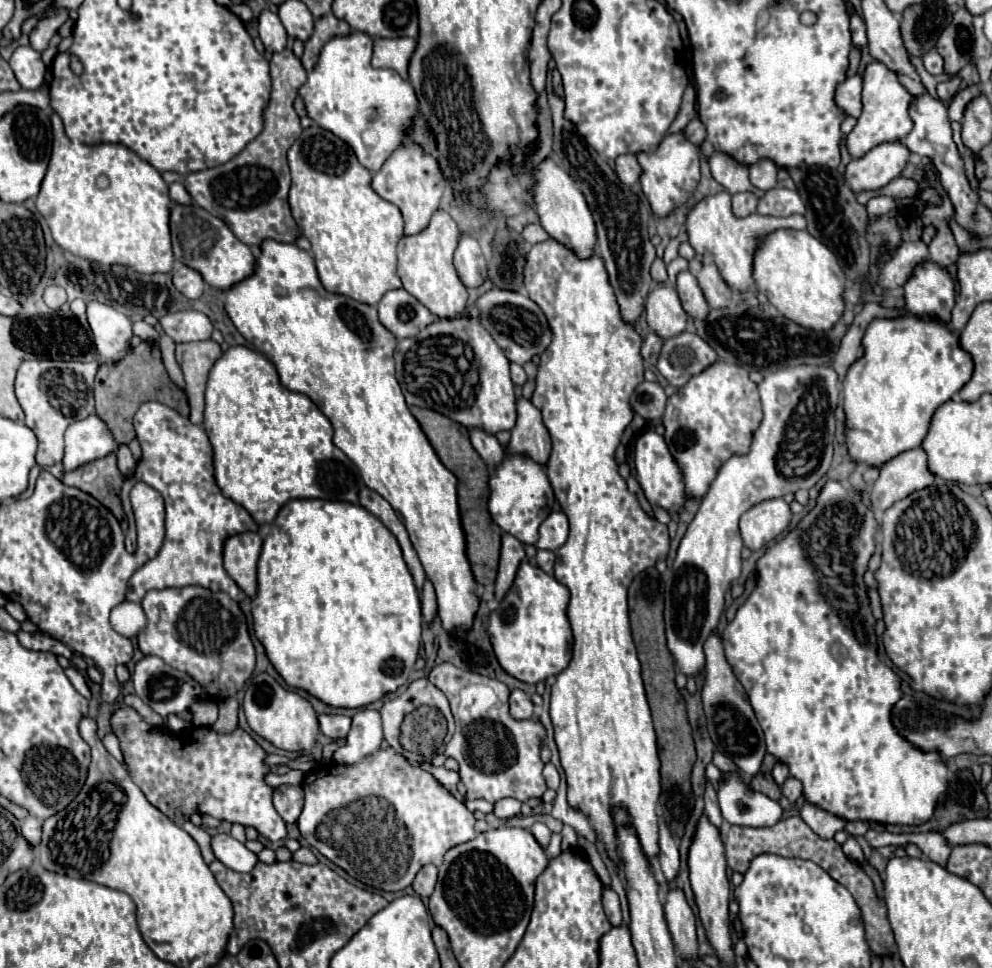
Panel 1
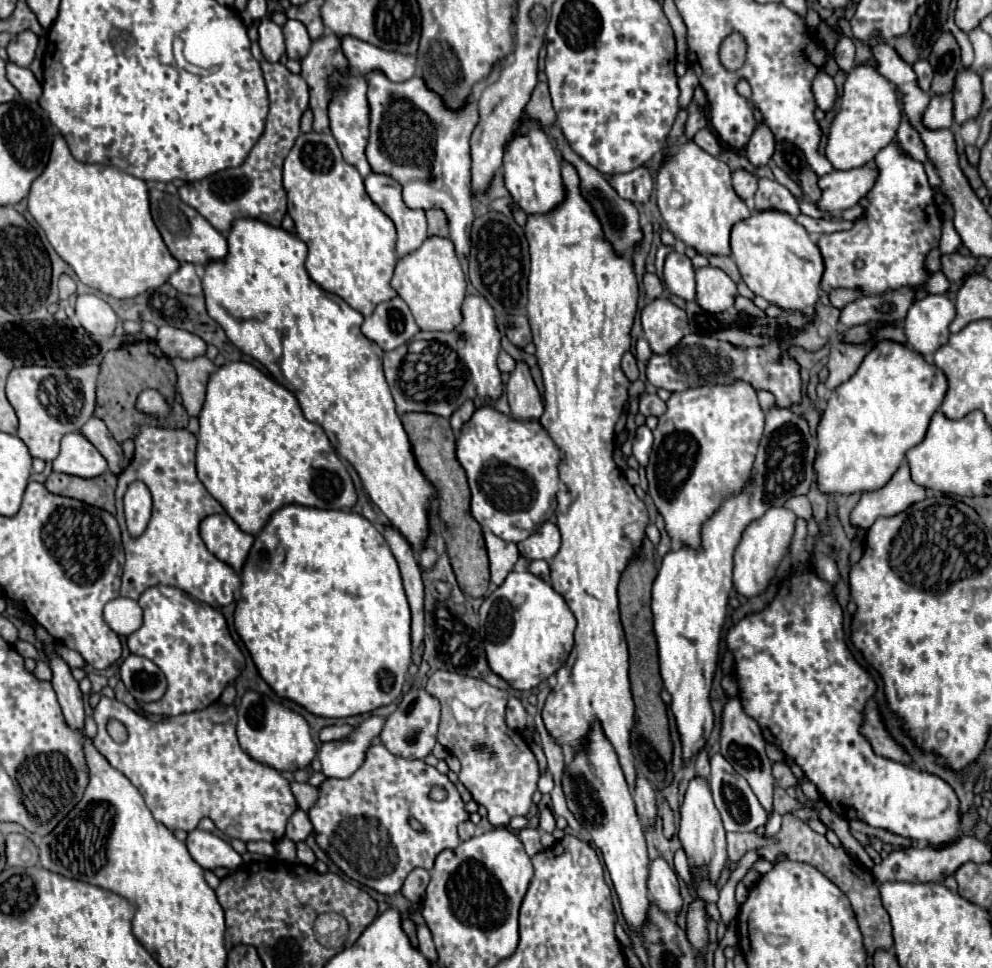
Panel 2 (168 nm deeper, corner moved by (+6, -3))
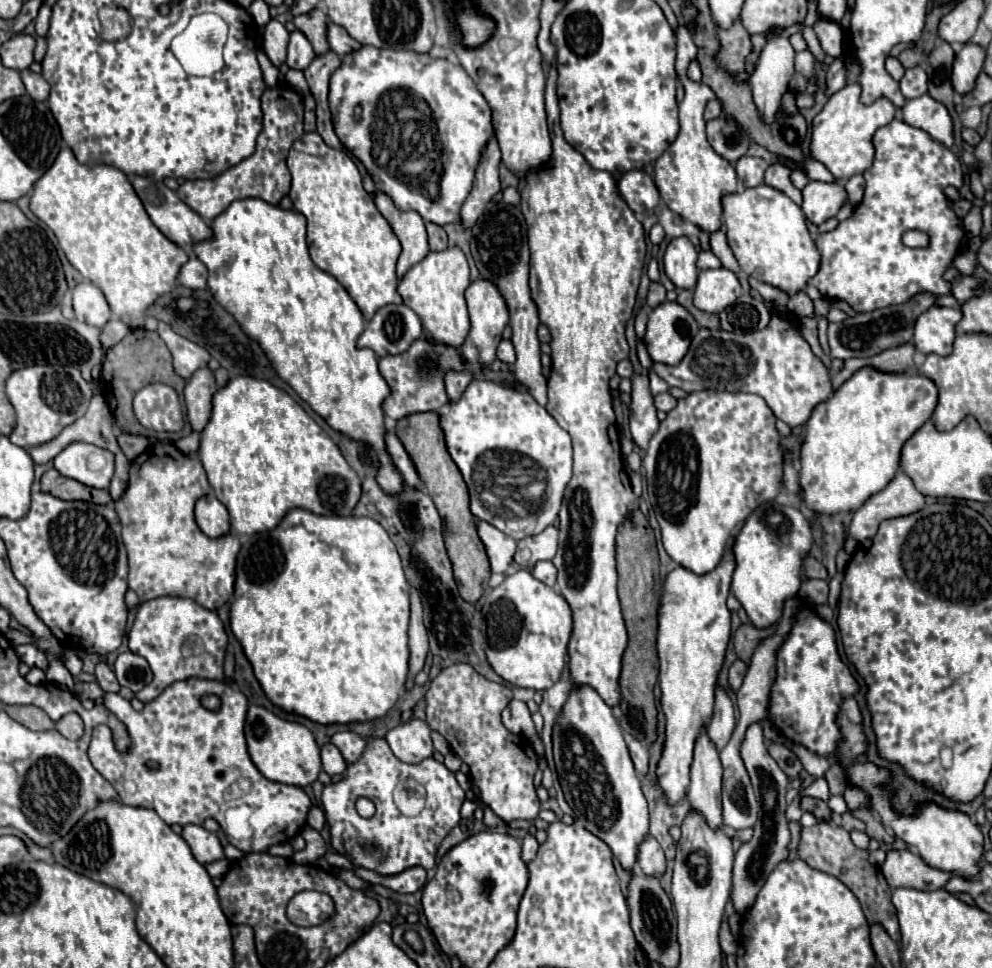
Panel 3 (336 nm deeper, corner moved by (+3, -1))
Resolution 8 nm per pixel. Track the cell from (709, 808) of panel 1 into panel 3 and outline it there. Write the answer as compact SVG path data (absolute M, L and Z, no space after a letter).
M716 684L714 714L712 714L712 720L708 724L708 734L710 734L712 742L718 748L726 746L726 742L730 740L730 736L734 732L734 726L736 726L736 720L734 720L732 700L730 700L728 692L724 688L720 688L720 684Z

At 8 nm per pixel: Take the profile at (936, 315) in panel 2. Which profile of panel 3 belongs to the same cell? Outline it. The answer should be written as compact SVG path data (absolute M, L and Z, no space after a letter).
M932 306L924 314L918 316L914 326L914 346L922 354L952 354L954 344L954 328L960 322L960 308L938 308Z

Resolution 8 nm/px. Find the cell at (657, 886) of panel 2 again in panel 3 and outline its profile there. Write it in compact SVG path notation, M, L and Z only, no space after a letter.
M650 834L642 840L638 846L638 866L642 868L644 874L648 876L662 876L666 870L666 860L664 860L664 850L660 848L658 840L652 838Z

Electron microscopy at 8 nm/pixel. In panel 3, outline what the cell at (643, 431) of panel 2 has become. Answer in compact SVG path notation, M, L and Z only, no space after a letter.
M632 374L632 402L630 402L630 430L634 442L646 450L650 438L658 430L658 416L654 406L654 396L650 392L648 376L644 374Z

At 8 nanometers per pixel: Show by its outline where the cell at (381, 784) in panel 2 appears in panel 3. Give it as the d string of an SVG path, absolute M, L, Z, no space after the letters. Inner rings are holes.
M384 738L370 740L360 760L348 766L346 778L336 784L324 786L322 792L322 804L326 820L330 824L332 846L340 854L348 856L354 866L374 870L382 876L400 874L402 870L412 866L422 866L426 870L434 868L440 842L460 822L462 802L464 790L456 782L454 772L450 772L434 758L426 758L420 764L406 764L392 754ZM408 778L420 782L426 788L426 806L414 818L402 816L392 800L396 784ZM360 796L374 802L376 814L372 818L362 818L356 812L356 800Z

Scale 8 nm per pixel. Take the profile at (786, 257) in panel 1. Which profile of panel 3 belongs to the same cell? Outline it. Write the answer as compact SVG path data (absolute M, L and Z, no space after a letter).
M760 184L726 194L722 198L722 222L726 226L728 246L748 276L772 284L786 294L794 294L818 272L820 252L810 238L802 208L780 190Z

